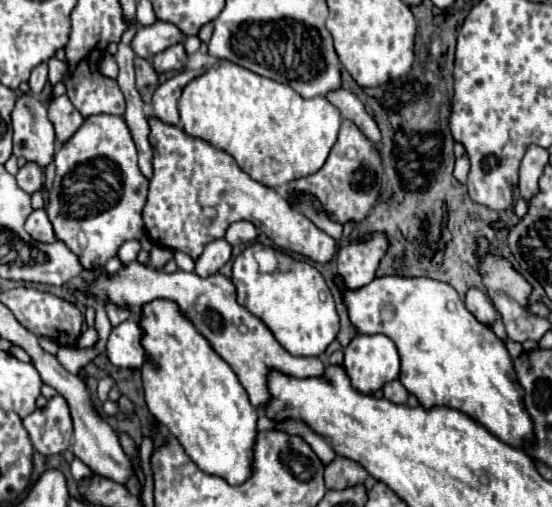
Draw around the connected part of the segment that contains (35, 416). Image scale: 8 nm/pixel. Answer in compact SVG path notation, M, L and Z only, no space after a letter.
M63 395L51 397L43 409L35 409L31 415L27 415L23 425L35 451L41 455L63 453L73 437L71 413Z

